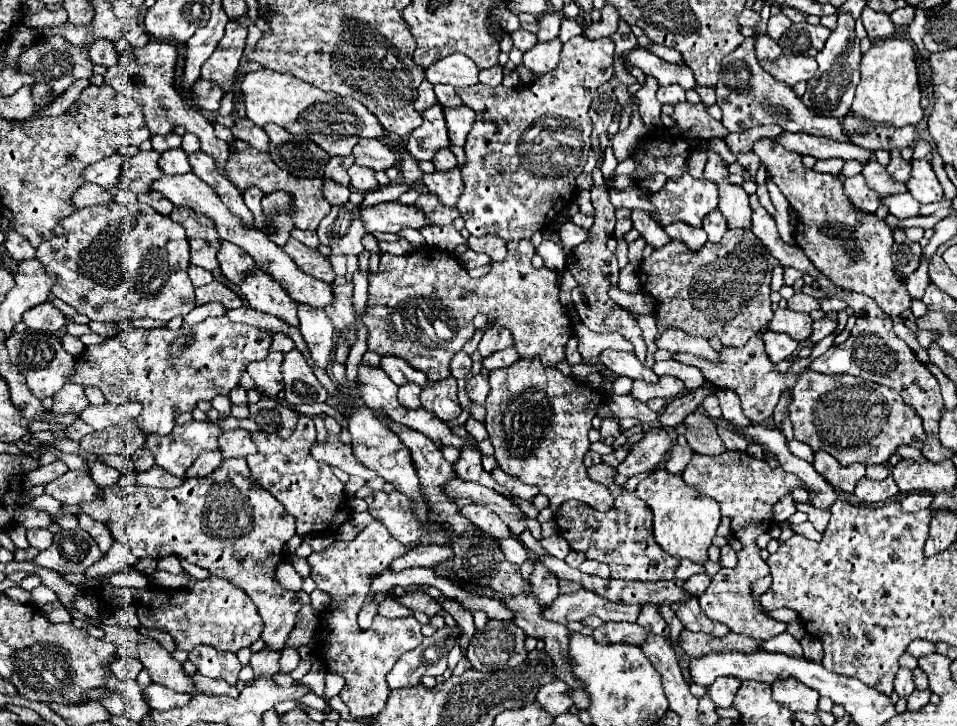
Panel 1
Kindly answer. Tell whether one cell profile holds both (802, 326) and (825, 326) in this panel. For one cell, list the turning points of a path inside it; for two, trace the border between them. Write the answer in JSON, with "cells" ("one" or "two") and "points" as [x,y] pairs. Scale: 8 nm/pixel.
{"cells":"two","points":[[808,343],[812,333],[813,322]]}

